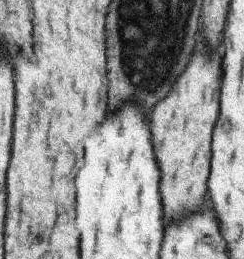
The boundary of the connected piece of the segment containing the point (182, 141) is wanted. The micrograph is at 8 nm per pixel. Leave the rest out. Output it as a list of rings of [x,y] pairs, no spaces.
[[[204,42],[194,48],[182,74],[176,78],[164,98],[160,98],[150,112],[150,134],[160,168],[160,198],[164,218],[184,216],[202,202],[208,160],[210,160],[210,134],[218,118],[218,90],[220,90],[220,54],[210,50]]]

